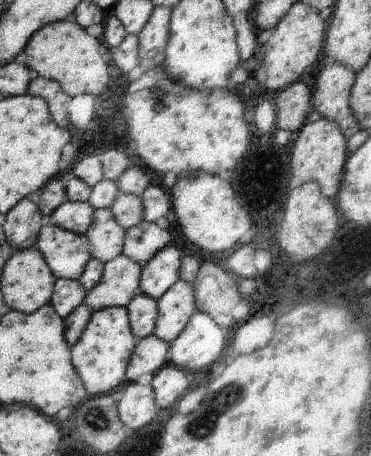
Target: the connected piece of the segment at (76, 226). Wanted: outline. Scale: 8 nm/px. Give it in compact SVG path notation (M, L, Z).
M67 201L46 218L46 224L55 224L73 233L86 235L92 227L96 210L90 202Z

